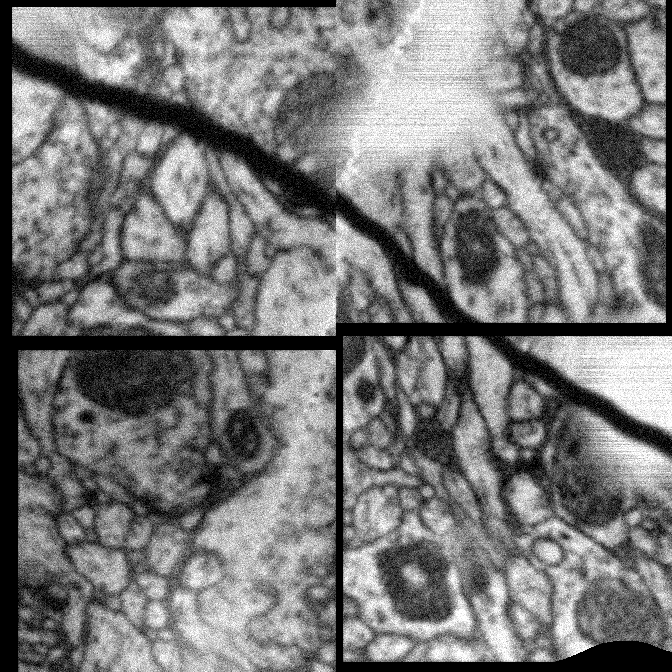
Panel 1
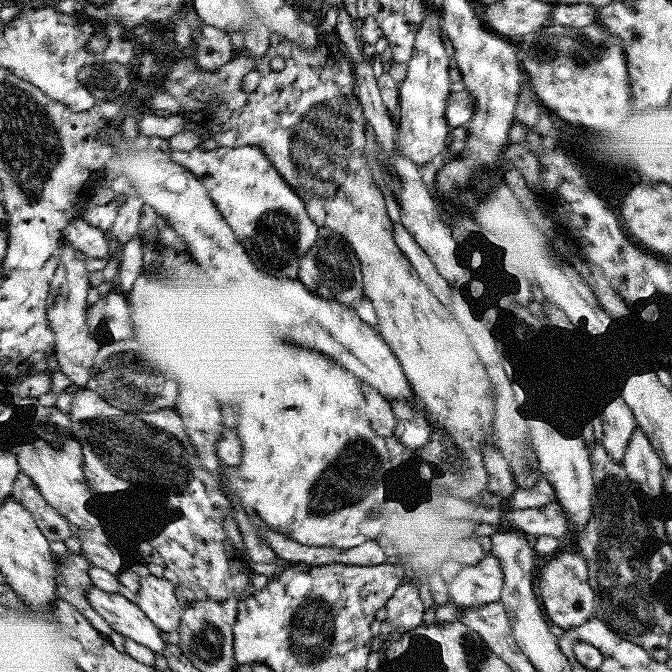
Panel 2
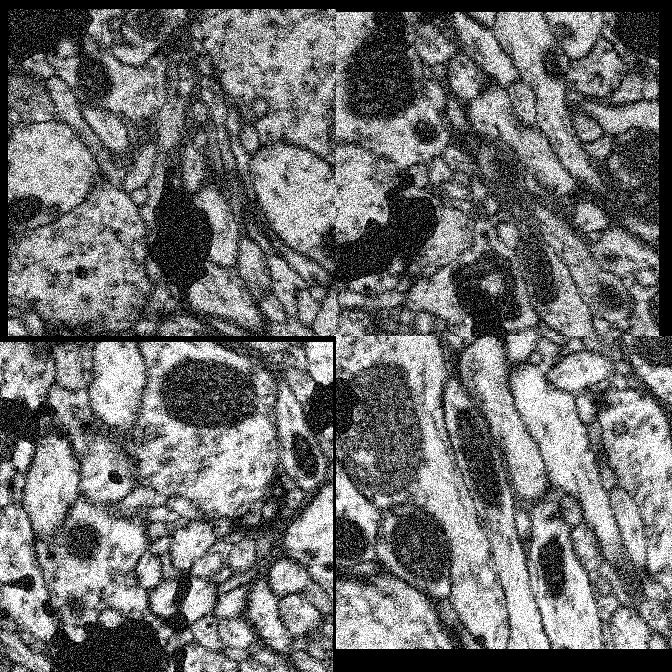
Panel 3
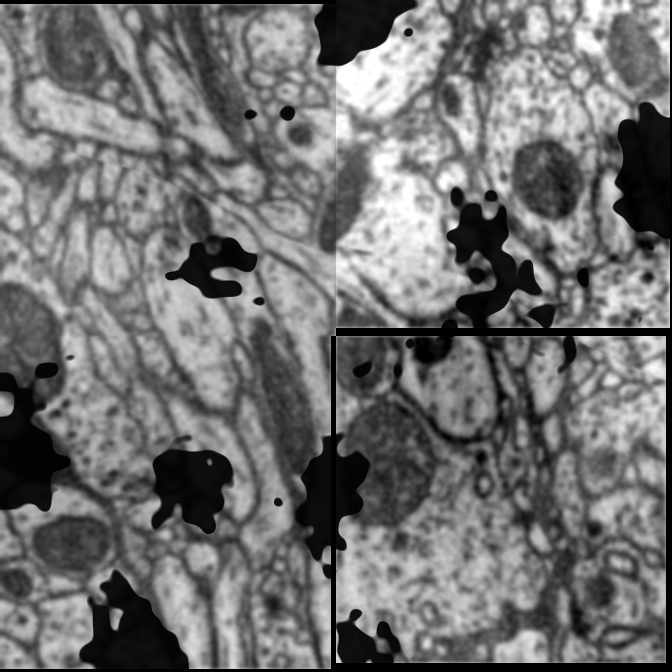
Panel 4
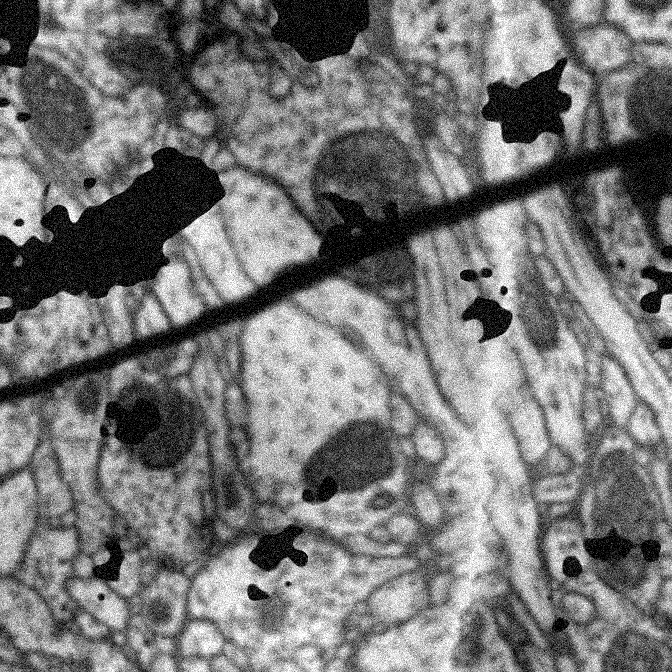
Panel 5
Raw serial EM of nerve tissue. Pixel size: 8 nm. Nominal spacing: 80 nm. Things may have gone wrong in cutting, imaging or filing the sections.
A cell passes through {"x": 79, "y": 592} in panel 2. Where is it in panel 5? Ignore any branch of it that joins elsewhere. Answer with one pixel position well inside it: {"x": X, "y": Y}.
{"x": 48, "y": 565}

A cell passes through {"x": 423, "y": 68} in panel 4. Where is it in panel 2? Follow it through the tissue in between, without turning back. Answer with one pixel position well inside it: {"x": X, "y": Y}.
{"x": 322, "y": 624}

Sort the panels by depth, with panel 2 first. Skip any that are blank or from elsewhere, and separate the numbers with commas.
2, 5, 1, 3, 4

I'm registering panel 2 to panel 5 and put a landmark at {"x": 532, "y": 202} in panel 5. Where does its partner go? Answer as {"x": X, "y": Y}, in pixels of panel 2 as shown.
{"x": 487, "y": 212}

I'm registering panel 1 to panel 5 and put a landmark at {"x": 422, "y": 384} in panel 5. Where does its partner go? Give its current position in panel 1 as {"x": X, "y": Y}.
{"x": 368, "y": 253}

